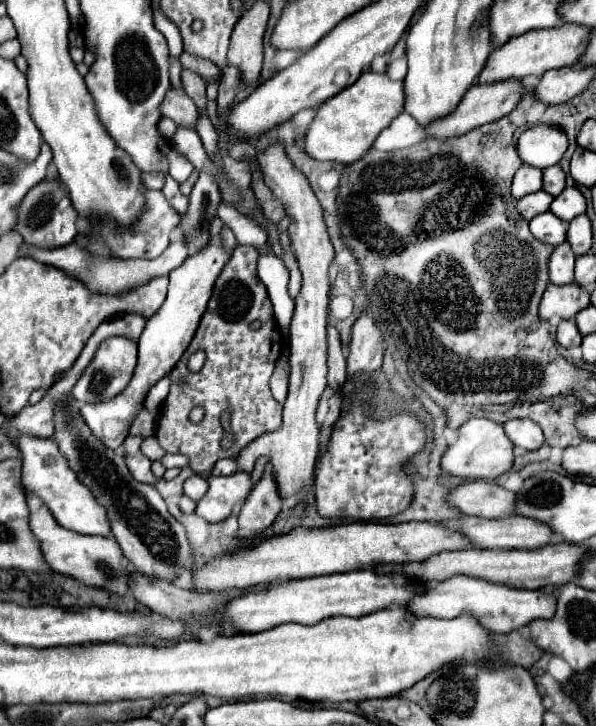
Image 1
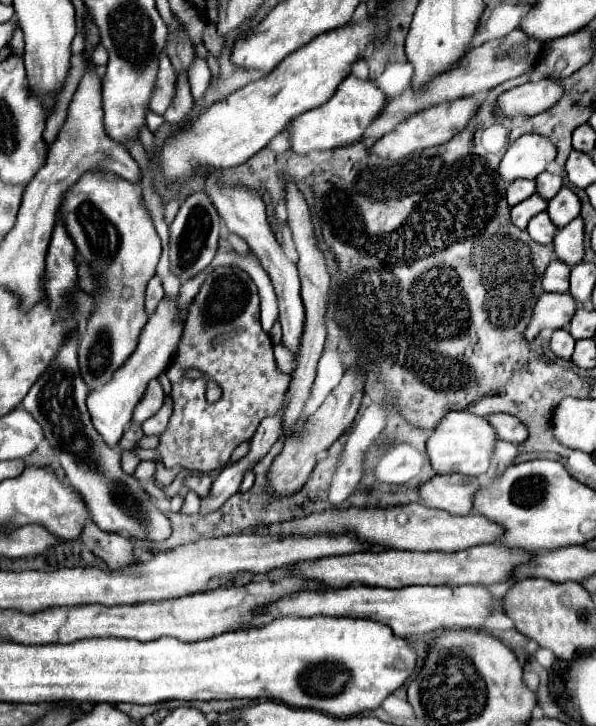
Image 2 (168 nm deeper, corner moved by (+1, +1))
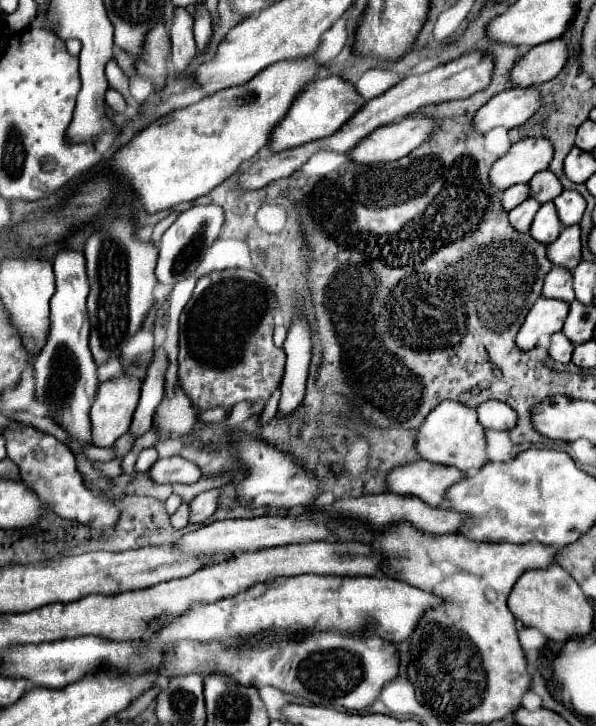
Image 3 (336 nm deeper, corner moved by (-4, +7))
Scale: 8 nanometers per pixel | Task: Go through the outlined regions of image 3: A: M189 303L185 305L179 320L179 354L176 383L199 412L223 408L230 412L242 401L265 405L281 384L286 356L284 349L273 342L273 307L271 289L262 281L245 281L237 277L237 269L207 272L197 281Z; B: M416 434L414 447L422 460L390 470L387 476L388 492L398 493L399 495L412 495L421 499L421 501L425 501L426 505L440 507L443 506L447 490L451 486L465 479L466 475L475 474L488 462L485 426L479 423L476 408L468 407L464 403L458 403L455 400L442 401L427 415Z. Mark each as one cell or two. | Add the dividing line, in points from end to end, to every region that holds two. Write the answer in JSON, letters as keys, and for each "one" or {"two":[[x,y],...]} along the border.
{"A":"one","B":{"two":[[422,460],[456,466],[467,474]]}}

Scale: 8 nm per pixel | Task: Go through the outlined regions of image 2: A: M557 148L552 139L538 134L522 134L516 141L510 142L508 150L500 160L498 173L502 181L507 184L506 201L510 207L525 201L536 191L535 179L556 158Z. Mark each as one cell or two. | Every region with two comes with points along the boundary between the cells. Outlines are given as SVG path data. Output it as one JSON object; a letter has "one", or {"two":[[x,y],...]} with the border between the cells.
{"A":{"two":[[534,180],[517,178],[507,186]]}}

